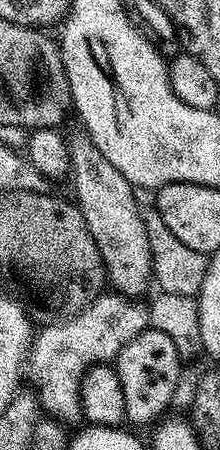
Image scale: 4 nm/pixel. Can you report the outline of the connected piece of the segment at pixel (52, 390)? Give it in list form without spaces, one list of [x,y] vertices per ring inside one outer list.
[[[103,292],[90,307],[74,318],[43,325],[34,335],[28,359],[28,382],[38,395],[43,411],[63,424],[81,423],[80,388],[84,376],[93,366],[113,363],[126,343],[136,340],[136,336],[143,334],[149,326],[147,303],[125,298],[117,292]]]

